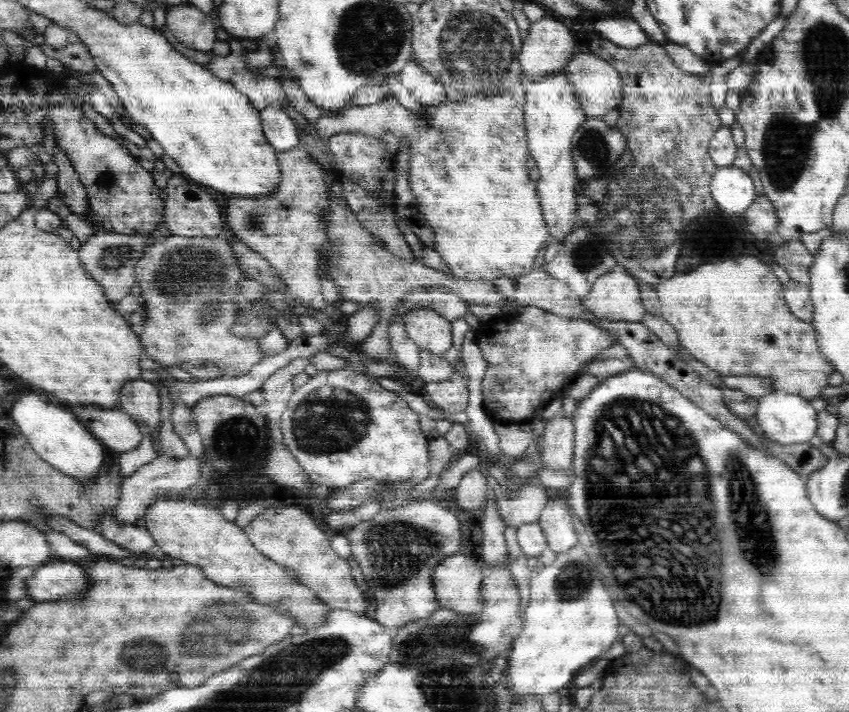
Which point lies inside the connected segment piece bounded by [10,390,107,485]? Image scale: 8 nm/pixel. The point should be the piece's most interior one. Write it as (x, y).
(55, 434)

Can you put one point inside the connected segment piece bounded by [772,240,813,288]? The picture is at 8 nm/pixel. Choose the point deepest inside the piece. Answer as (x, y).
(793, 257)

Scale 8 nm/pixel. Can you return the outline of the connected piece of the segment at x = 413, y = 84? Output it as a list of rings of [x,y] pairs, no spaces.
[[[414,57],[409,58],[400,74],[402,84],[410,90],[420,105],[438,106],[447,100],[442,84],[432,80],[432,75],[426,69],[420,69]]]

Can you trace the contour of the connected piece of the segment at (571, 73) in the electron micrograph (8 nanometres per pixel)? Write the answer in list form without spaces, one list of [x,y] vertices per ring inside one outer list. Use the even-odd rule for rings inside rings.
[[[578,53],[574,55],[564,68],[568,77],[568,85],[572,85],[573,96],[580,103],[580,108],[586,116],[604,116],[608,110],[620,106],[620,98],[624,98],[624,89],[620,80],[620,73],[604,59],[594,53]]]

